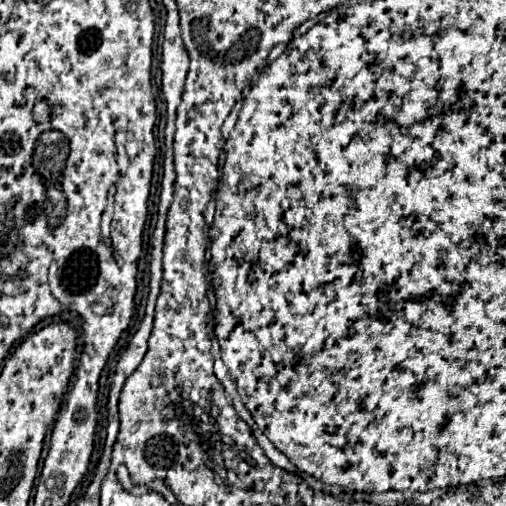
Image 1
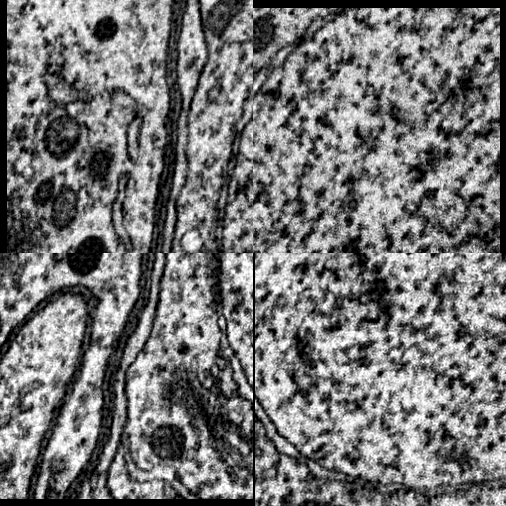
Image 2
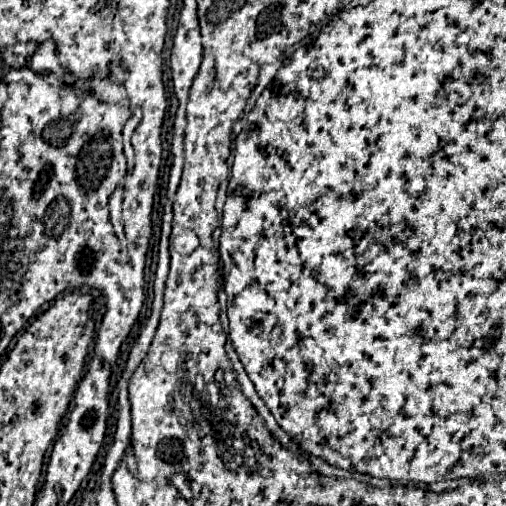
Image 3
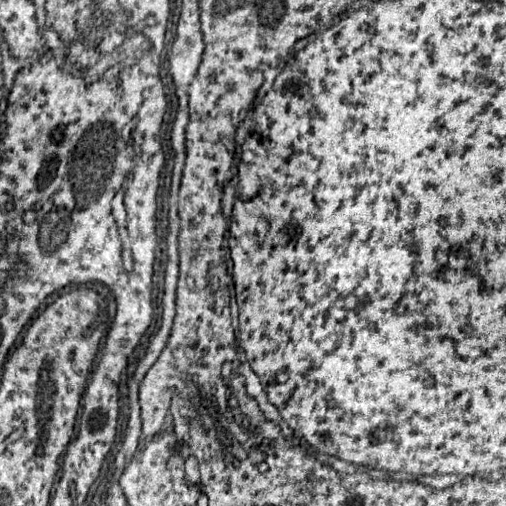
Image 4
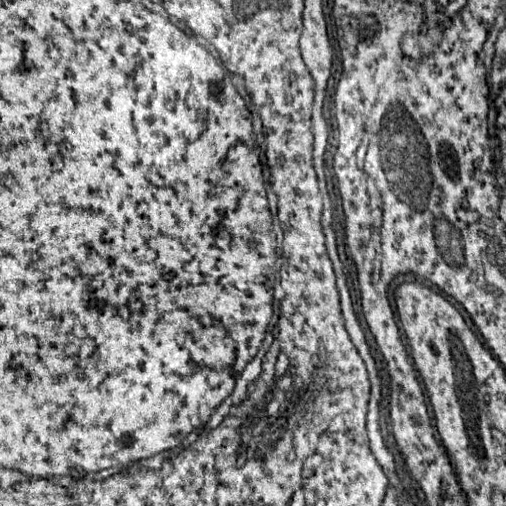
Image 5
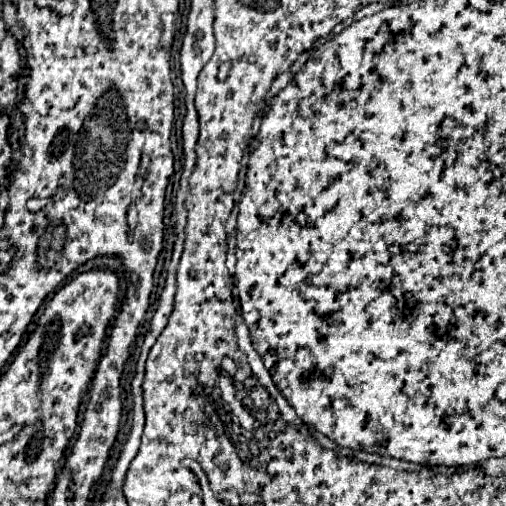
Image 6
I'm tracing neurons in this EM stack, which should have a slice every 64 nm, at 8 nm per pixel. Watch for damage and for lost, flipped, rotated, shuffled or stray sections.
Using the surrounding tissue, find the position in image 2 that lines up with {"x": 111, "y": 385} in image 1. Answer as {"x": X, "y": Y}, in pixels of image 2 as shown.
{"x": 114, "y": 369}

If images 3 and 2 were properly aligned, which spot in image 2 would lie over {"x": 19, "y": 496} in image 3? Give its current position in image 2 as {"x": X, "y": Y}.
{"x": 19, "y": 489}

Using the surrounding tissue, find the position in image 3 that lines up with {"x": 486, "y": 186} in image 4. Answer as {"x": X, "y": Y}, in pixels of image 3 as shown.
{"x": 482, "y": 194}

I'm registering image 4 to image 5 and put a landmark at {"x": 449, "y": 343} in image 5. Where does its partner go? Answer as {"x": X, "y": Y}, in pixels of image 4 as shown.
{"x": 58, "y": 340}

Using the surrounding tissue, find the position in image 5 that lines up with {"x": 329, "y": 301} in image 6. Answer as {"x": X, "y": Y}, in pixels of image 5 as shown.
{"x": 175, "y": 295}

